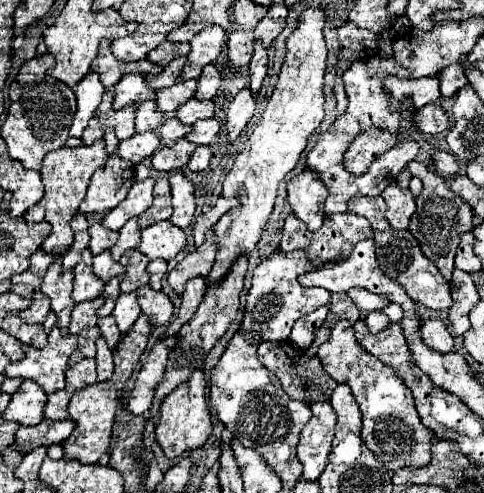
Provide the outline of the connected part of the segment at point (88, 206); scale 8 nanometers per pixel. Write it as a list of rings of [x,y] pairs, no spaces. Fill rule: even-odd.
[[[106,129],[104,135],[106,151],[108,151],[108,161],[104,167],[96,169],[92,175],[88,193],[80,205],[82,213],[108,213],[112,211],[120,201],[126,199],[132,183],[136,169],[132,163],[126,163],[122,157],[118,157],[118,137],[114,129]]]

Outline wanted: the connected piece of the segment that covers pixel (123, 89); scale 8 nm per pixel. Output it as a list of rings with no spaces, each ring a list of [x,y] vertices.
[[[136,73],[136,75],[126,75],[116,87],[114,87],[116,95],[114,95],[114,109],[122,109],[128,103],[144,103],[148,99],[156,97],[156,91],[146,83],[144,75]]]

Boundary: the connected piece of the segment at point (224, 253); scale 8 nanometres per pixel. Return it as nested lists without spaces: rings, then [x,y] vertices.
[[[308,7],[302,11],[300,19],[296,21],[296,29],[286,39],[286,57],[278,77],[278,85],[270,95],[268,107],[262,113],[262,119],[250,139],[246,141],[244,149],[238,153],[230,173],[224,179],[222,195],[238,197],[240,205],[230,209],[220,221],[214,225],[218,253],[206,283],[212,285],[226,275],[238,253],[248,253],[256,247],[260,233],[272,213],[276,191],[280,181],[296,167],[300,153],[306,149],[308,137],[314,129],[322,123],[324,117],[324,93],[322,93],[322,77],[326,69],[326,55],[328,49],[324,45],[324,29],[326,11],[322,7]]]

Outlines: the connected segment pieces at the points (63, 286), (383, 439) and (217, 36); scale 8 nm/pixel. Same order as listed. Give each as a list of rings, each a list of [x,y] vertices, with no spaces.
[[[56,253],[42,283],[42,293],[52,301],[52,311],[58,317],[62,333],[68,333],[70,315],[76,305],[72,299],[72,275],[72,271],[62,271],[62,253]]]
[[[346,319],[336,321],[330,329],[328,341],[318,347],[316,355],[336,381],[346,383],[352,389],[352,395],[362,411],[364,445],[386,465],[386,469],[396,471],[402,467],[424,467],[432,461],[432,431],[422,425],[410,389],[390,367],[356,343],[352,325]]]
[[[218,25],[204,27],[198,35],[194,35],[194,39],[190,41],[192,49],[188,53],[188,65],[184,65],[180,79],[198,79],[202,69],[208,63],[214,63],[216,57],[220,55],[224,45],[224,35],[226,31]]]

